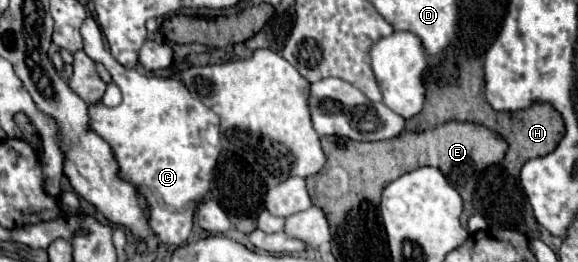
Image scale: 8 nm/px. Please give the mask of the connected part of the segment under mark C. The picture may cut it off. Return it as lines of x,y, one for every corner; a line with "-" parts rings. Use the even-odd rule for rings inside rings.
92,16
84,20
80,32
84,38
84,52
94,62
102,62
106,66
106,70
112,74
112,80
120,86
122,96
124,96
122,104
116,108
106,108
104,104
88,106
88,116
90,116
88,126
110,144
114,158
118,162
120,178
132,184
144,196
148,212
150,212
150,226
158,234
160,242
168,246
182,246
182,242
186,242
192,232
194,210
210,190
212,172
218,162
218,154
222,150
220,130
218,130
220,120
208,106
204,105
202,98
190,94
180,80
144,76
142,72
136,72
132,68
124,68
122,64
118,64
112,58
112,54
104,48
102,32

